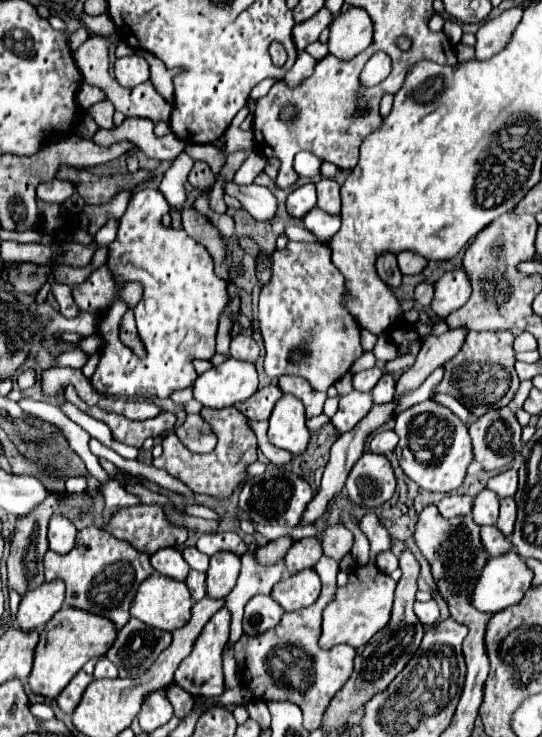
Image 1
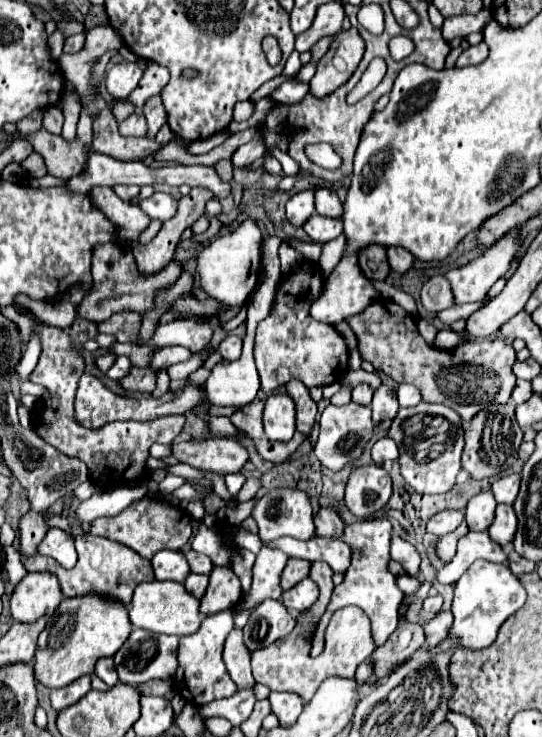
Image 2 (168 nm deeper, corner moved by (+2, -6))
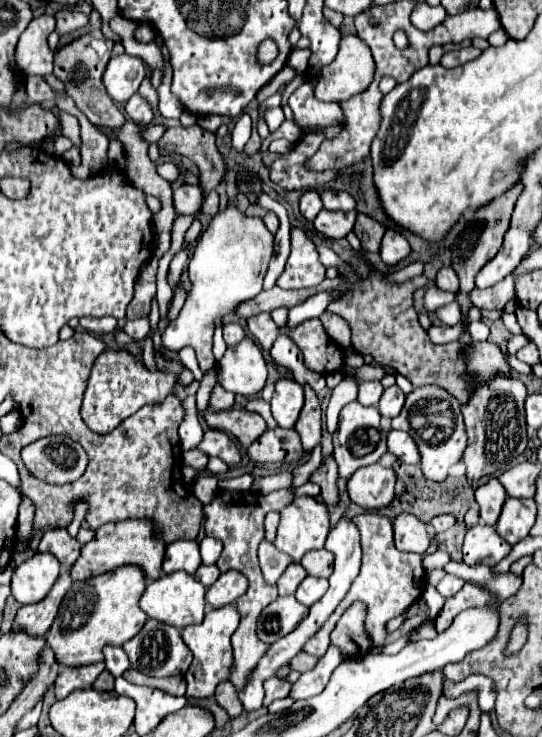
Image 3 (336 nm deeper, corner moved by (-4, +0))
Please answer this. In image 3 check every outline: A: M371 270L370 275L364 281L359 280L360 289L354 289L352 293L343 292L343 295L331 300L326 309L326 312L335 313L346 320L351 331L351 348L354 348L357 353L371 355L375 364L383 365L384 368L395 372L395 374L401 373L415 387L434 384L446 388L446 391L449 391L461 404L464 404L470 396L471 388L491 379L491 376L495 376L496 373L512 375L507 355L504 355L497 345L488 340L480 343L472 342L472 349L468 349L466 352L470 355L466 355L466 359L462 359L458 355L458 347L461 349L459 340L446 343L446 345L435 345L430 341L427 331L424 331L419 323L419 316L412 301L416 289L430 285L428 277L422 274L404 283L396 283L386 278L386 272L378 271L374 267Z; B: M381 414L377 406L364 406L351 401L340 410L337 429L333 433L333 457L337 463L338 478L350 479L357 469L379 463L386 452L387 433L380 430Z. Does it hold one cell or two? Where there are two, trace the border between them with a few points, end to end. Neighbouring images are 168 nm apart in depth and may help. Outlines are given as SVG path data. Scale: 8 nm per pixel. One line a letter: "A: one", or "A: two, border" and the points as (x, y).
A: one
B: one

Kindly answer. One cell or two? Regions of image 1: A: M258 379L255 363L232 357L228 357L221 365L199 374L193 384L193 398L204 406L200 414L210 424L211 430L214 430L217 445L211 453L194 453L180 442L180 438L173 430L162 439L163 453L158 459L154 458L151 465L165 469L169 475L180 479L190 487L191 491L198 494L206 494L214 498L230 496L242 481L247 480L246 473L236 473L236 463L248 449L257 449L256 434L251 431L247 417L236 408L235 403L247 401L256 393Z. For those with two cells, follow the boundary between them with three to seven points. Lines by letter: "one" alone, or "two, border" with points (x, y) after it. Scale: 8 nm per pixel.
A: two, border (234, 406), (224, 406), (220, 409), (214, 409), (210, 406), (204, 407)

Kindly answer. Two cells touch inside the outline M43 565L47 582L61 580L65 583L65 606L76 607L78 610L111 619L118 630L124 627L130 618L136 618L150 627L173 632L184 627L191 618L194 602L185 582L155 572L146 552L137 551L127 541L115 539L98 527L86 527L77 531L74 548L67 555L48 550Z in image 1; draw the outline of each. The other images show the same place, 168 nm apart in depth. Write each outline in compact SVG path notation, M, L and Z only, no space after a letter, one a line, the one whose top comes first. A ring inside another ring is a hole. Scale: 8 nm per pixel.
M94 526L77 531L74 548L67 555L48 550L44 556L43 565L47 582L61 580L65 583L65 606L76 607L78 610L111 619L118 630L124 627L131 618L130 604L138 592L138 587L147 577L155 573L150 563L150 556L146 552L137 551L127 541L115 539L112 535Z
M155 572L138 587L138 592L132 599L132 604L130 604L130 615L131 618L136 618L150 627L173 632L188 623L192 615L193 605L190 590L185 582L176 581Z

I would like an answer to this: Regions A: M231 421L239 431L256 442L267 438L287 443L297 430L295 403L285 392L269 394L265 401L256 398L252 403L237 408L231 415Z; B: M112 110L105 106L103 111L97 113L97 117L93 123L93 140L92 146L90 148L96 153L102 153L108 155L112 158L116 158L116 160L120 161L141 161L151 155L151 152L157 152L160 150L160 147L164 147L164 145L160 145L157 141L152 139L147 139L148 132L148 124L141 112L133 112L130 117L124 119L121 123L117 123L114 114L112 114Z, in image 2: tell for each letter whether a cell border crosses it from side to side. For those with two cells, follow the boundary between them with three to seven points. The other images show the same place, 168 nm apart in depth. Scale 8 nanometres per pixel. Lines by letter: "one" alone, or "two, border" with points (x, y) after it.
A: two, border (265, 401), (262, 412), (265, 437)
B: two, border (119, 123), (118, 132), (121, 135), (146, 138)

